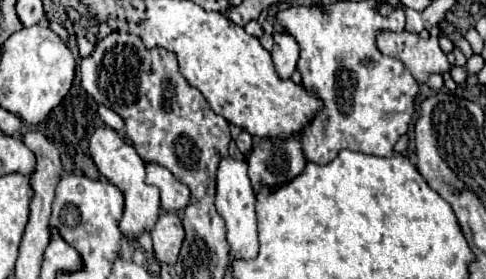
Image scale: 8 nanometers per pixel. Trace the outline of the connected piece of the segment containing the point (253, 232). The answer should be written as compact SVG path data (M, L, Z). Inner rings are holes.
M225 157L217 169L217 197L215 197L217 213L227 223L227 241L231 245L231 257L253 259L259 251L257 243L257 217L255 217L255 193L251 181L247 177L247 163Z

